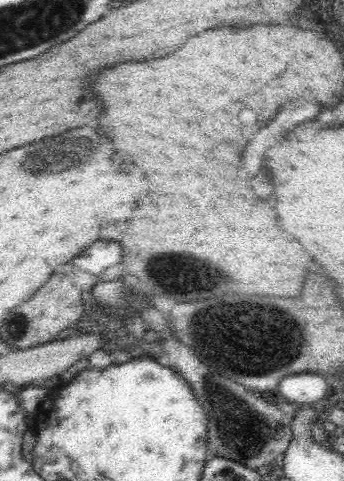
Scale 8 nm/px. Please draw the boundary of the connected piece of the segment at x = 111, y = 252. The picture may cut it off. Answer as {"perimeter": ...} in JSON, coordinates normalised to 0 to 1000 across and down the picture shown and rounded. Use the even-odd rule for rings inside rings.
{"perimeter":[[[282,501],[253,522],[241,522],[230,534],[218,534],[206,547],[282,576],[305,576],[355,547],[355,534],[358,522],[352,522],[346,505]]]}

